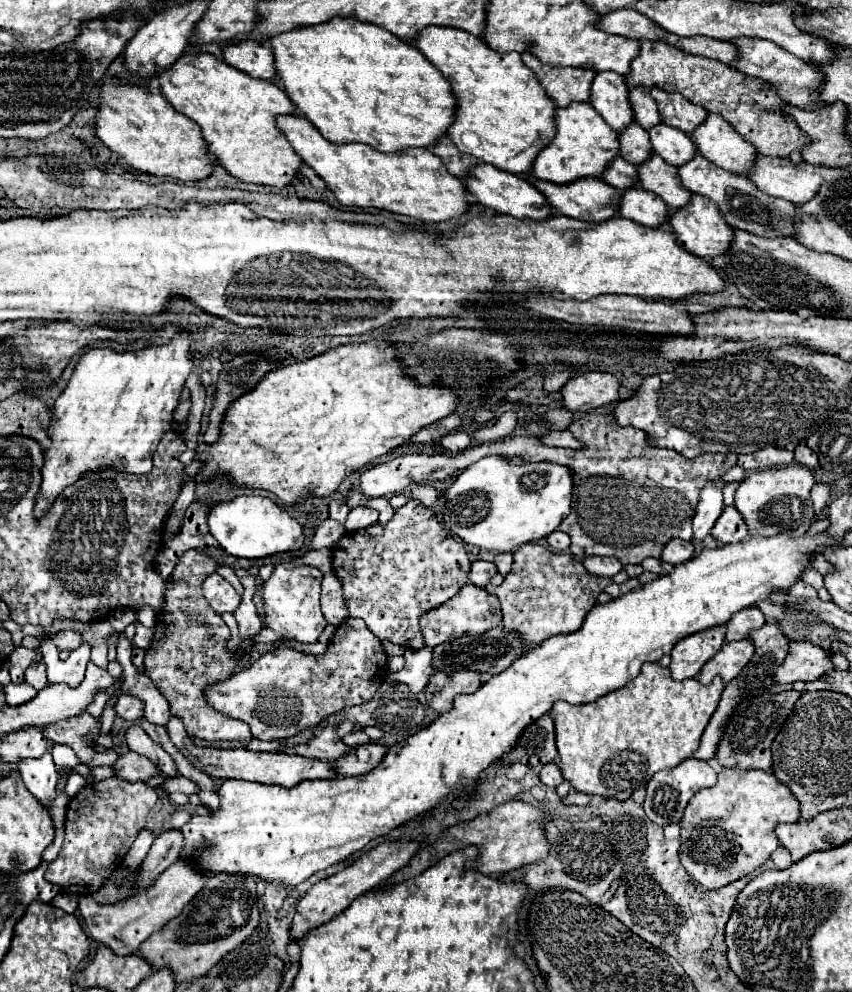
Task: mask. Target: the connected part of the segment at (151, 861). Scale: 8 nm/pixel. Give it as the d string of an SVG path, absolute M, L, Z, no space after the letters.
M178 829L160 833L142 863L140 877L138 877L136 885L140 889L148 887L164 869L168 869L172 863L176 863L180 859L182 847L184 847L184 835Z

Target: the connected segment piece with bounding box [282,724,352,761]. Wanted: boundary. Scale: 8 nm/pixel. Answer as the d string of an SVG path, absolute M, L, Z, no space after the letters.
M329 724L324 731L316 733L314 739L308 745L284 747L282 751L304 755L304 757L314 757L314 759L322 759L322 761L338 761L338 759L346 757L350 753L350 749L352 747L348 747L346 743L342 743L338 739L337 731L332 729L332 725Z

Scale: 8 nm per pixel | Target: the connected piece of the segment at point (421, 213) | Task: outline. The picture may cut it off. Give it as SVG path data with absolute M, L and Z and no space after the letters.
M278 115L276 125L304 163L326 181L332 193L336 193L342 205L386 209L418 221L446 221L462 215L470 207L462 179L450 175L440 157L430 149L408 147L396 153L380 153L364 143L330 143L300 115Z

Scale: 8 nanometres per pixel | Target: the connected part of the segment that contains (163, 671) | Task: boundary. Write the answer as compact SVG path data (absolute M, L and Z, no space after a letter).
M186 551L178 561L176 569L166 581L166 605L156 615L154 641L146 651L144 669L146 675L156 683L160 693L168 699L170 711L184 721L190 737L200 737L206 741L244 741L252 739L250 727L246 723L232 719L214 711L204 701L204 685L224 681L234 673L236 661L230 659L226 651L226 641L230 639L228 627L218 613L202 597L202 581L216 571L220 563L206 553Z

